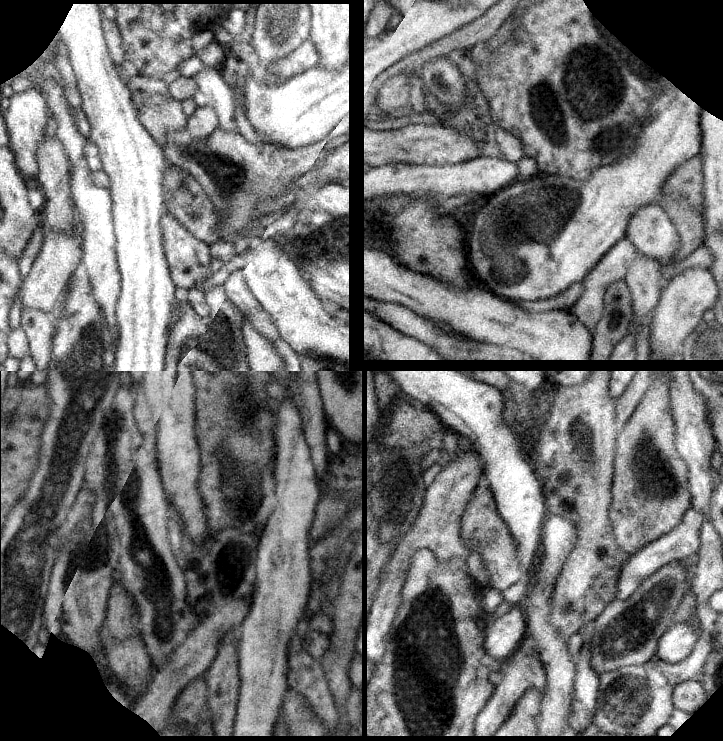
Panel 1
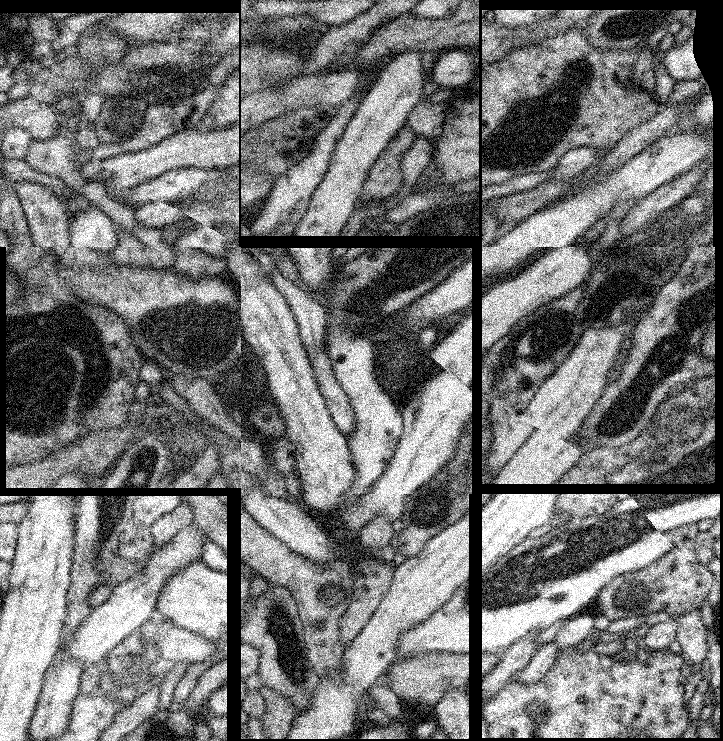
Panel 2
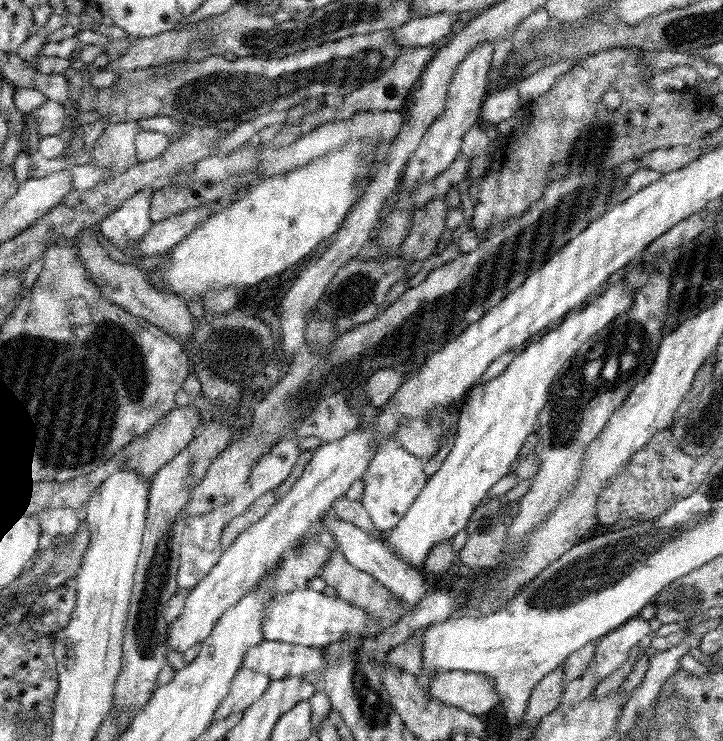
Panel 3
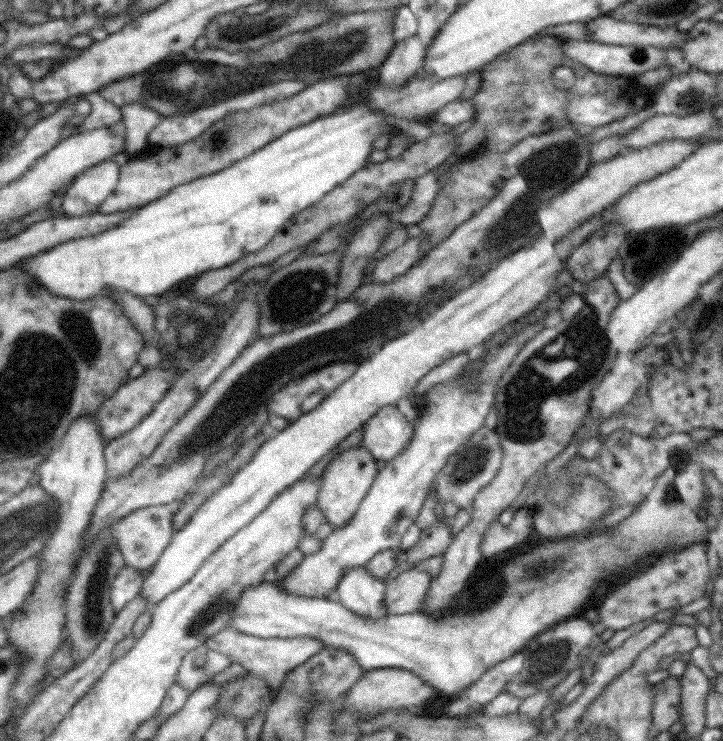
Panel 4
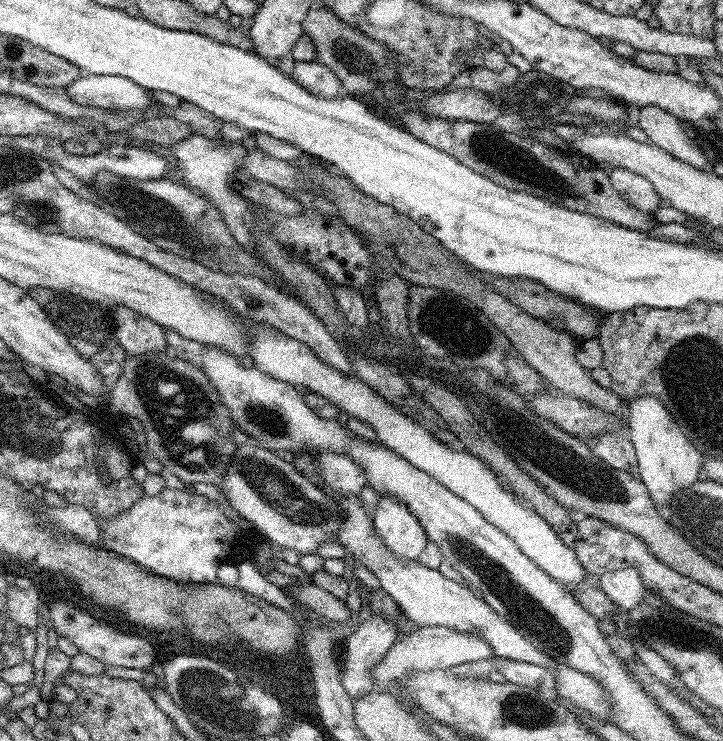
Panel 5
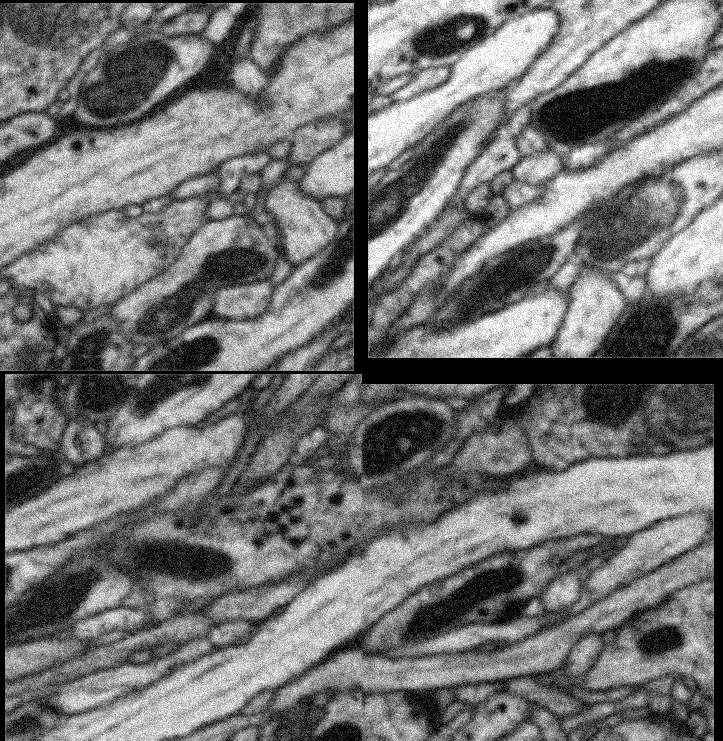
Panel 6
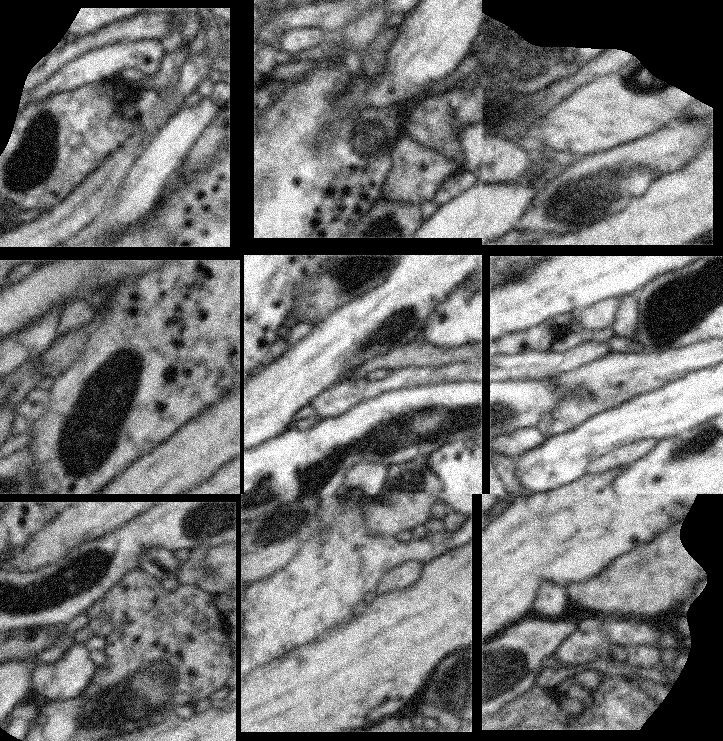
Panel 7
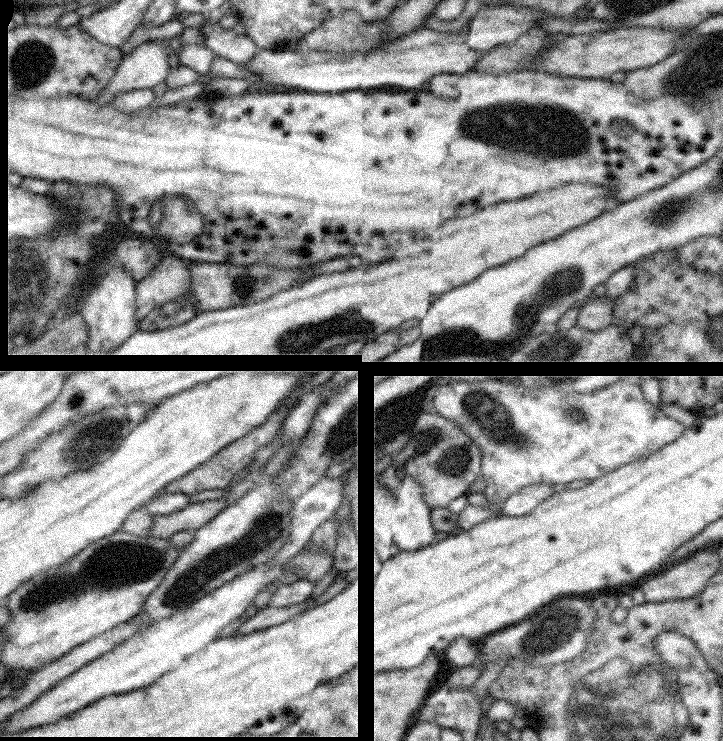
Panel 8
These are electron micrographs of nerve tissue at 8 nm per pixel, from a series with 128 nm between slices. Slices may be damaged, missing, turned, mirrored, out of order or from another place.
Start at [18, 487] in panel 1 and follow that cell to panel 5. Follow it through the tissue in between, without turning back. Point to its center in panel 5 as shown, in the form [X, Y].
[100, 642]

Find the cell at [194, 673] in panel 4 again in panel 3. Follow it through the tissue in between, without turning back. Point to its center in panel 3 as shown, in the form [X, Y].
[244, 690]

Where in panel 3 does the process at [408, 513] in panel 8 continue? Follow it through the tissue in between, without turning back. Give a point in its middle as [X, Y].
[394, 480]

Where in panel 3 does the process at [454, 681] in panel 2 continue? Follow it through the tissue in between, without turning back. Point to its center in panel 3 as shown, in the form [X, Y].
[472, 693]

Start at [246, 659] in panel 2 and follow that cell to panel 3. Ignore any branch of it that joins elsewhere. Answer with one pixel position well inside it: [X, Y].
[256, 723]

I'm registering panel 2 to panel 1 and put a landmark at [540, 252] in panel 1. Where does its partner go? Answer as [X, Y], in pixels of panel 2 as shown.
[192, 312]

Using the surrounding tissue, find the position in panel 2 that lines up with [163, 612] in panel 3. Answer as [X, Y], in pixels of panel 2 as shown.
[98, 595]

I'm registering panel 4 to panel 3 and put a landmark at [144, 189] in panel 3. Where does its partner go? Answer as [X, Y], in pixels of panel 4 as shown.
[104, 175]

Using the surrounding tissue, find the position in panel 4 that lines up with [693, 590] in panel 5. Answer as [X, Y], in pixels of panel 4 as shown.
[58, 581]

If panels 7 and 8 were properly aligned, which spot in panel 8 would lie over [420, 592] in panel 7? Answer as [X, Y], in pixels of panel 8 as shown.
[519, 533]

